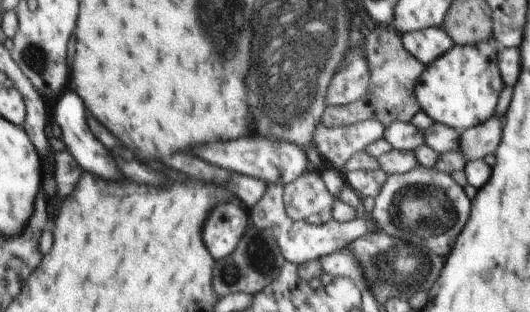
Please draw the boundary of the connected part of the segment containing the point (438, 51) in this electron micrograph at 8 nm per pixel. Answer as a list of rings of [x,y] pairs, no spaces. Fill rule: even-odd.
[[[428,27],[401,34],[404,48],[418,61],[431,65],[439,56],[448,52],[455,42],[443,27]]]

